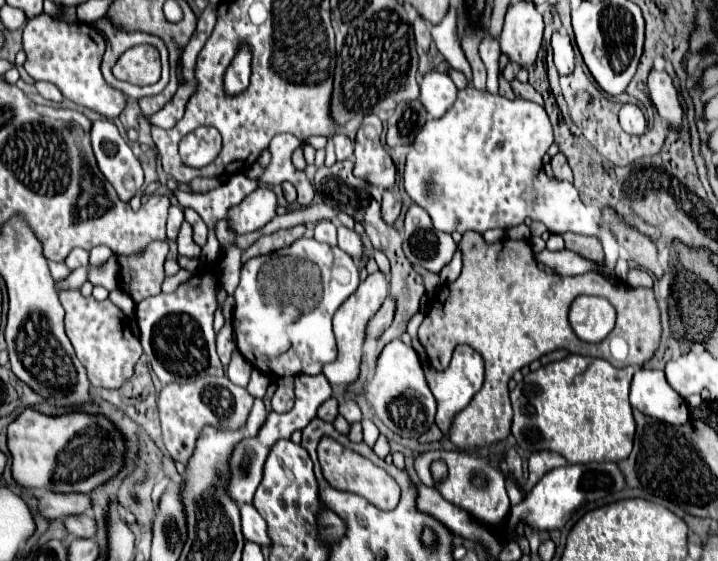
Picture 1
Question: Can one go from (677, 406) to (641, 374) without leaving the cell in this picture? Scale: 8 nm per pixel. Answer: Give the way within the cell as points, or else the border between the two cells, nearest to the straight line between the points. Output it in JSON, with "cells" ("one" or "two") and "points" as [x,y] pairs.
{"cells":"one","points":[[658,388]]}

